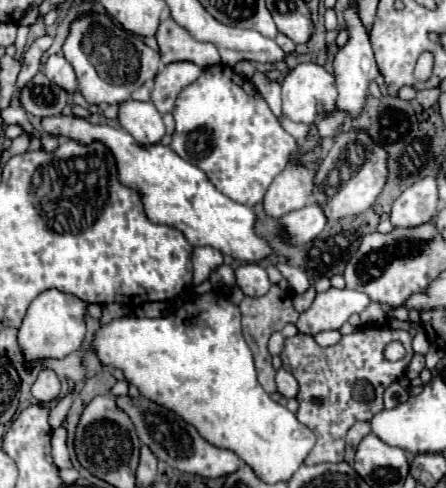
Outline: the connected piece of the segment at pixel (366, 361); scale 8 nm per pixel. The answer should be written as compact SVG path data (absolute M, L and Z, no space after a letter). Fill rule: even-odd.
M360 327L352 335L344 335L332 347L320 347L312 335L304 333L286 339L280 357L282 367L292 373L300 385L296 397L300 409L296 417L316 433L316 445L306 457L306 465L344 461L344 439L348 429L356 421L370 421L384 409L382 395L386 387L404 375L412 355L412 335L402 329L396 331L380 327ZM392 341L400 341L406 347L406 357L402 361L392 363L384 357L384 347ZM314 399L320 399L320 403L314 403Z

